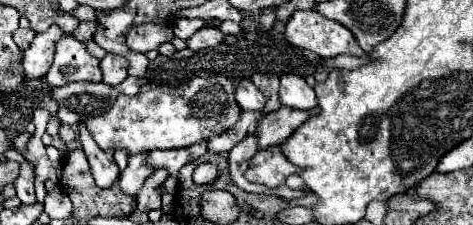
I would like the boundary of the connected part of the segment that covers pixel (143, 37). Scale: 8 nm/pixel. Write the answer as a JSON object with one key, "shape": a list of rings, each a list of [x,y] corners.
{"shape":[[[141,25],[129,31],[127,35],[127,45],[133,51],[147,53],[151,49],[159,49],[161,43],[173,39],[173,27],[171,25]]]}

